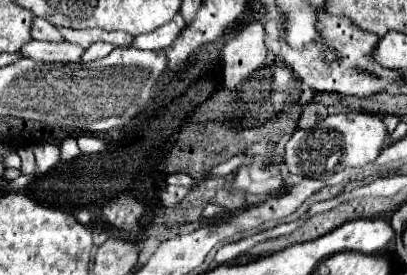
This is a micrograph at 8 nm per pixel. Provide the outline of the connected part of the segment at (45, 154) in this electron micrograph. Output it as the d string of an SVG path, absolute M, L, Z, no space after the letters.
M50 143L36 145L34 155L36 155L36 167L38 167L36 171L38 173L48 173L60 161L60 149L56 145L50 145Z

